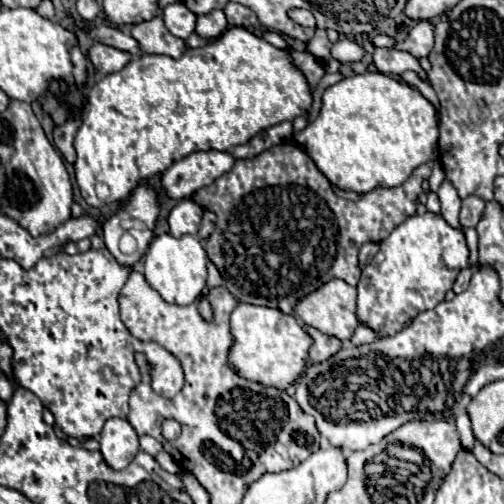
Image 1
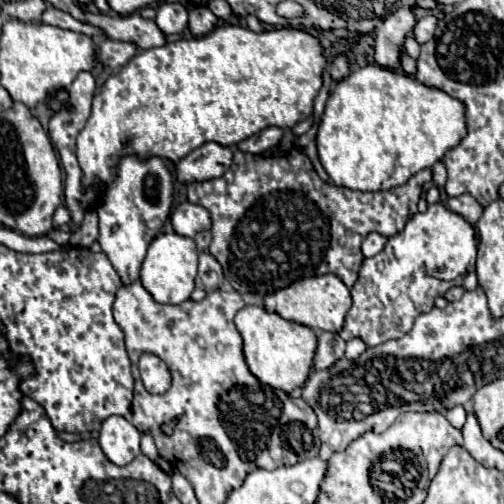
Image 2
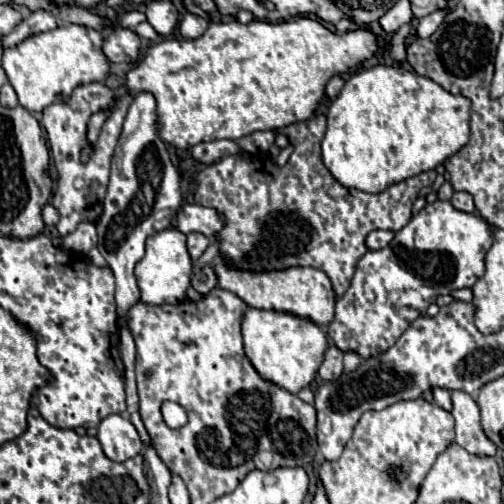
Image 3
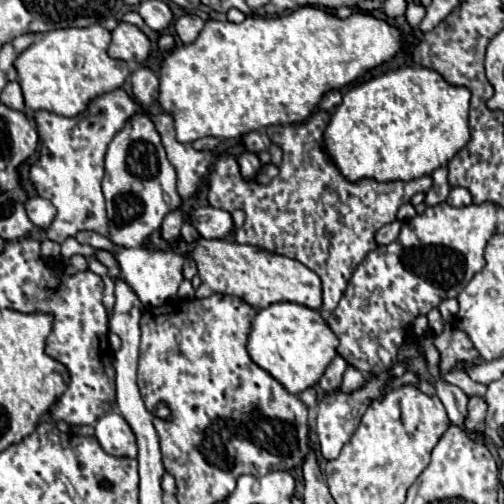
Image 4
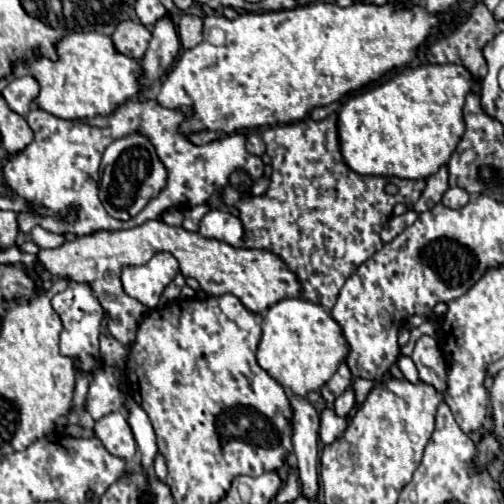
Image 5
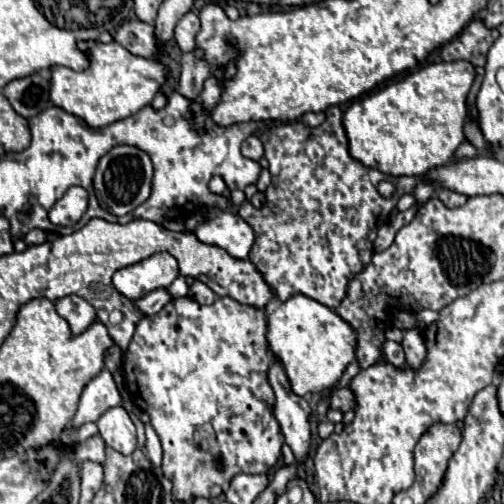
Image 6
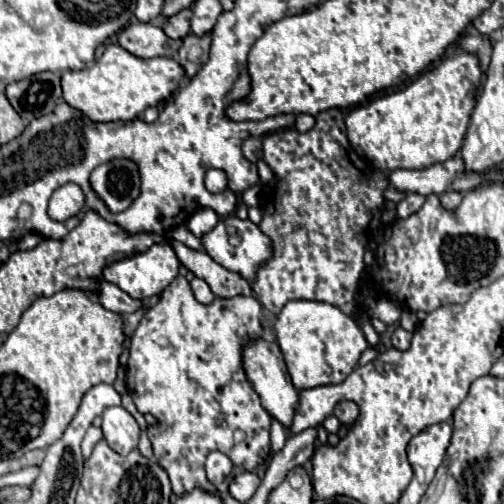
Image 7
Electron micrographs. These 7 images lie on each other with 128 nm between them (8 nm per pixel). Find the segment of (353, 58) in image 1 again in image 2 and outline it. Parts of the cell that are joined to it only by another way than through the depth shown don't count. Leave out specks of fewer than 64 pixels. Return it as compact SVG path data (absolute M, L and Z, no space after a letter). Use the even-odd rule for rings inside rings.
M336 54L330 62L330 74L334 80L342 80L350 74L350 58L346 54Z

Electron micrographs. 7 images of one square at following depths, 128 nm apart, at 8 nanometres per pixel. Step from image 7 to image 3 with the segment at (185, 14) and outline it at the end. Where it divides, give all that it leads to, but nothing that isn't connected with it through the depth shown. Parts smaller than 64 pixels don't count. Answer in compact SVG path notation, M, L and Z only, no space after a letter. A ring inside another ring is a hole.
M186 14L180 22L180 32L184 38L196 38L196 36L202 36L208 28L208 20L202 18L202 16L196 16L196 14Z

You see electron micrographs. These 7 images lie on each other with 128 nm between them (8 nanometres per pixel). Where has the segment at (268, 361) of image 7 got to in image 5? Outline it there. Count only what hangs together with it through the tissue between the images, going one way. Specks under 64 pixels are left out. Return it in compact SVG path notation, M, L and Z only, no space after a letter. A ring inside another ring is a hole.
M290 392L294 410L294 454L298 458L298 472L302 480L302 496L316 502L320 494L318 484L318 412L308 400L302 400Z

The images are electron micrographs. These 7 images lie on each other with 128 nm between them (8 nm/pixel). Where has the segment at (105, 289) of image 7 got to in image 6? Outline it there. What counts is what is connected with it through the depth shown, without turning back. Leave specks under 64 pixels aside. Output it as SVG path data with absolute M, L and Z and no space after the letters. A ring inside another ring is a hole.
M161 288L146 294L142 300L138 300L138 308L146 314L152 316L158 313L168 302L172 300L167 289Z

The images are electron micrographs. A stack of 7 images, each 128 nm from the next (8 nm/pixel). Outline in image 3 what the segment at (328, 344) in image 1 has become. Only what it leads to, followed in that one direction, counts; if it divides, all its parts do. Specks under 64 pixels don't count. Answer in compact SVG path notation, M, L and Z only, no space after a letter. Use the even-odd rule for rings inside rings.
M334 344L328 346L318 374L322 380L336 380L342 374L342 352L340 352L340 348L336 348Z

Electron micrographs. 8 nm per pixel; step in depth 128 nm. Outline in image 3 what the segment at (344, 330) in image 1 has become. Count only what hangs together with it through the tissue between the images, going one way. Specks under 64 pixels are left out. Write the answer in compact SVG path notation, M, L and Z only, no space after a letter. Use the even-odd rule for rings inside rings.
M220 260L216 266L218 274L218 286L224 290L230 290L238 294L248 306L260 308L260 310L276 310L276 312L286 312L294 314L306 320L312 320L314 324L326 328L334 320L334 310L336 310L336 294L332 292L332 282L328 280L326 272L320 272L316 268L288 268L282 272L262 272L262 274L252 274L252 272L242 272L234 270Z

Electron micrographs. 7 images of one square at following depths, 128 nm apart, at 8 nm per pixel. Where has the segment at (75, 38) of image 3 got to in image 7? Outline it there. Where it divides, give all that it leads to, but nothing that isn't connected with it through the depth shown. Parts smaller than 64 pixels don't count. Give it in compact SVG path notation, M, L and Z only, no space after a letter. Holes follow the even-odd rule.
M108 44L102 58L94 66L80 72L62 74L62 98L92 122L114 122L134 120L144 114L148 106L158 106L166 100L182 82L184 70L176 60L170 58L138 58L118 44Z

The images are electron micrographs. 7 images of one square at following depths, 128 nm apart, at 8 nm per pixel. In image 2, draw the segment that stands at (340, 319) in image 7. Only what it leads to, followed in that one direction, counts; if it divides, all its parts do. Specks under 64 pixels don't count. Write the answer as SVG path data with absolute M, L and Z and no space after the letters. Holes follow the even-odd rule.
M246 304L236 312L234 324L244 340L246 364L262 384L290 392L306 382L316 352L316 334L312 328L284 320L280 314L268 312L262 304Z

